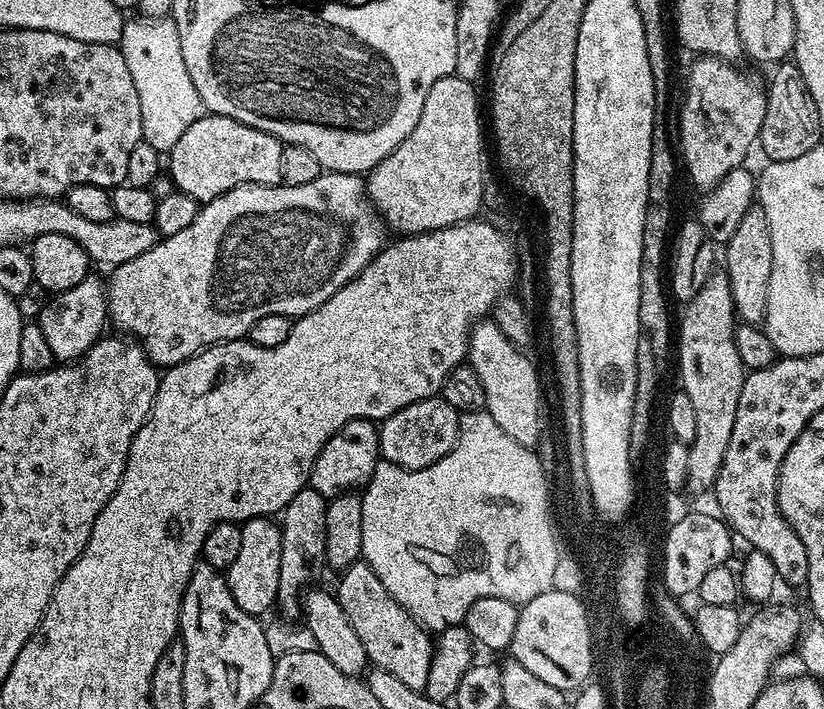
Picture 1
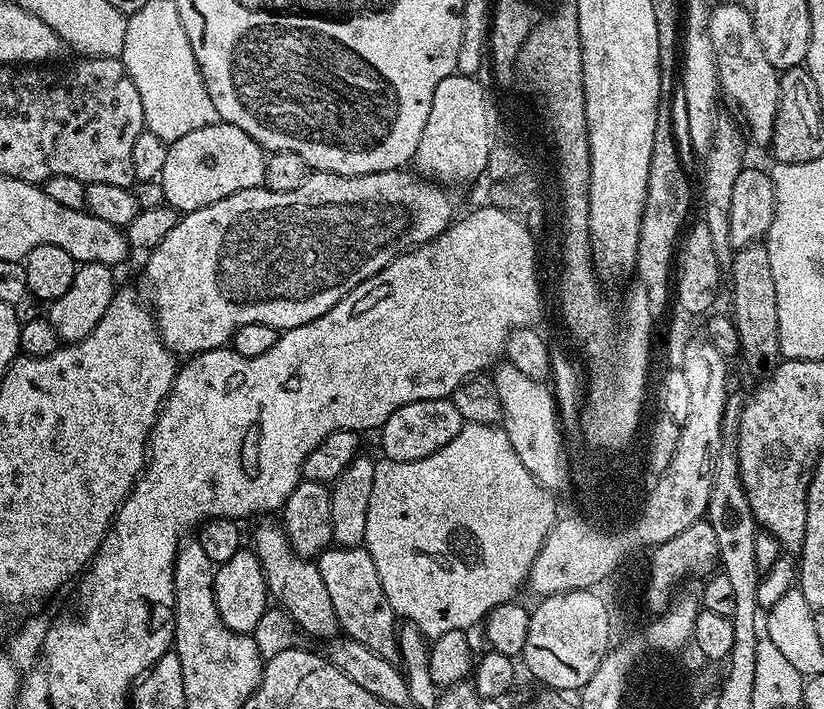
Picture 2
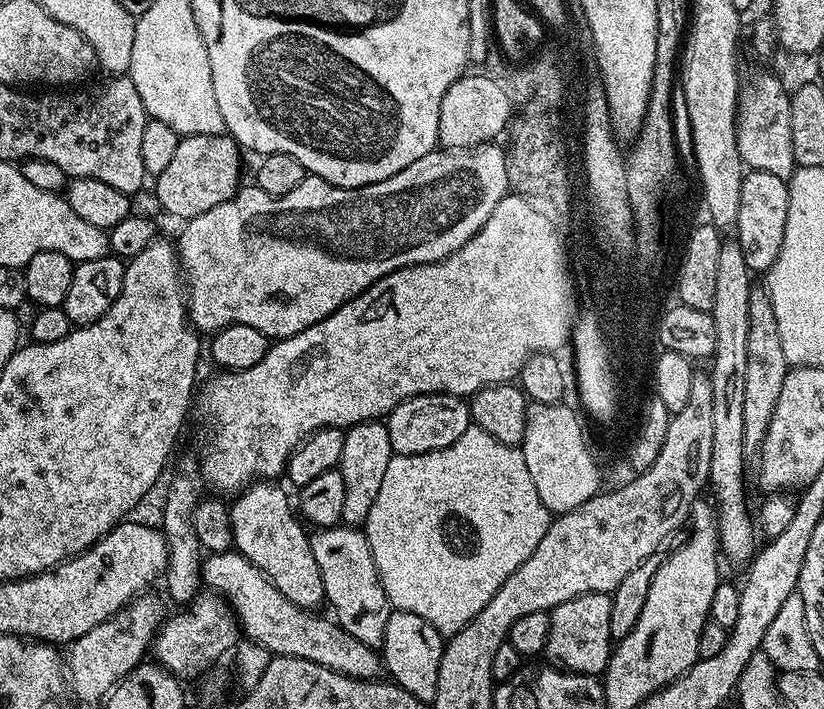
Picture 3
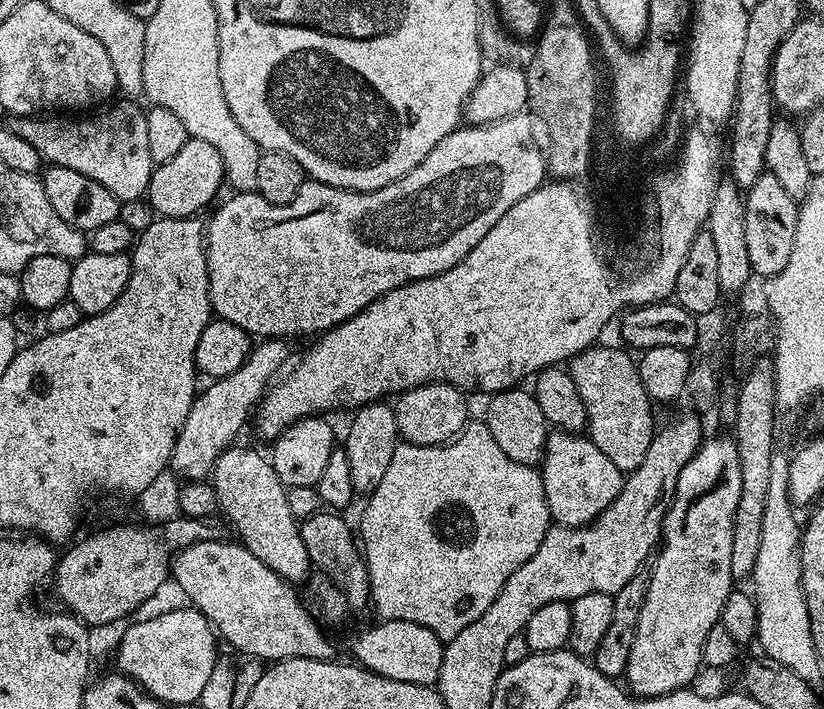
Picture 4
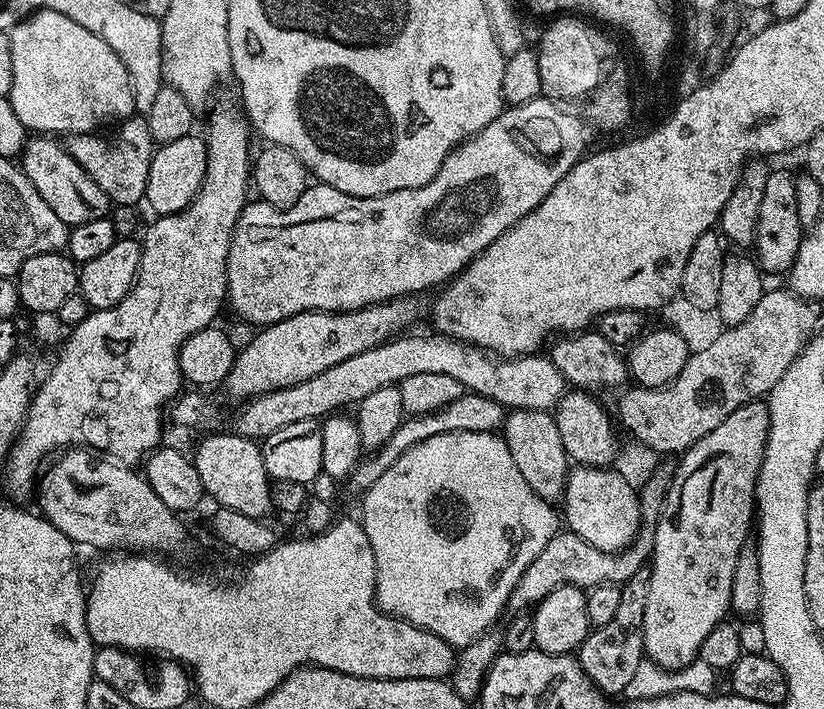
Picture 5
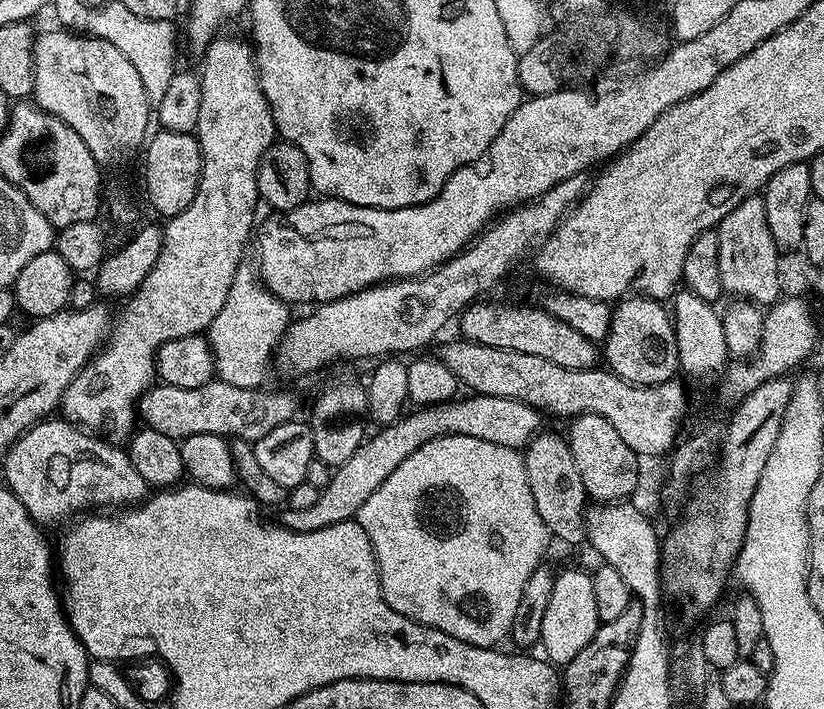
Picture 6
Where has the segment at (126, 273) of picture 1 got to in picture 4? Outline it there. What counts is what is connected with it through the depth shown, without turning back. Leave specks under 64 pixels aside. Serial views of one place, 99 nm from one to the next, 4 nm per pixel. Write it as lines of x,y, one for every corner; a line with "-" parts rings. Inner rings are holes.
527,115
508,116
505,120
498,120
495,124
481,124
479,126
461,126
452,132
410,174
390,182
390,186
382,186
376,192
350,192
347,188
331,188
328,184
320,184
317,180
309,179
300,187
298,194
288,204
271,204
262,198
260,193
254,192
237,192
229,195
229,200
217,210
206,224
206,247
208,249
208,289
210,290
210,302
212,311
217,317
226,322
234,322
234,326
242,326
248,335
253,338
289,338
288,336
308,336
315,337
321,332
328,332
334,326
349,320
354,314
358,314
370,302
374,302
382,294
394,290
403,284
409,284
422,278
431,276
440,276
446,270
450,270
526,194
534,194
540,185
546,180
546,156
540,150
539,146
532,141
532,128
528,125

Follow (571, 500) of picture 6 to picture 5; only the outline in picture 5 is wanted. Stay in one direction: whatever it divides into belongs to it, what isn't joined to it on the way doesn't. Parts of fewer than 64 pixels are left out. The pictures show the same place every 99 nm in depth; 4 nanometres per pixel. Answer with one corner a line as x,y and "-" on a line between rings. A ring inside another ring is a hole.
521,408
509,411
504,418
502,435
510,450
510,458
514,458
514,466
518,466
522,478
526,478
526,486
530,486
538,498
549,502
559,501
568,481
570,461
558,434
555,415
551,411

